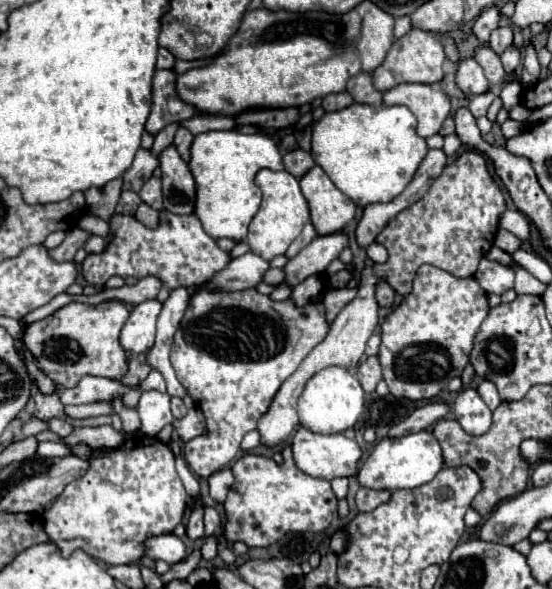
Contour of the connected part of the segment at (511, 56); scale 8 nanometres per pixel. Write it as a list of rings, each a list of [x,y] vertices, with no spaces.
[[[510,46],[508,50],[504,50],[504,54],[500,56],[500,60],[502,60],[502,64],[504,64],[504,70],[510,74],[510,72],[514,72],[514,70],[520,66],[520,62],[522,62],[522,52],[520,52],[516,46]]]

